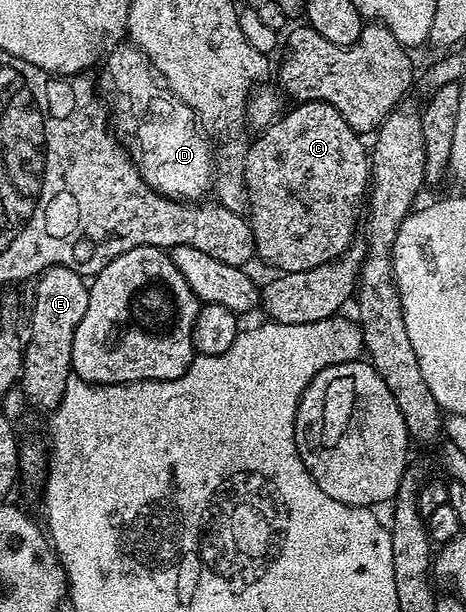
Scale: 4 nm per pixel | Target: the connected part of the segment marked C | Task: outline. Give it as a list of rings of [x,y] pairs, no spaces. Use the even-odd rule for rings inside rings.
[[[298,102],[292,108],[294,110],[286,109],[278,117],[277,121],[270,126],[264,127],[258,133],[261,135],[257,139],[252,139],[249,142],[249,151],[245,157],[245,183],[249,189],[247,221],[250,229],[253,230],[253,239],[257,249],[256,257],[258,259],[262,258],[267,265],[274,266],[274,271],[282,274],[313,270],[324,262],[334,262],[343,251],[354,245],[353,217],[357,214],[357,205],[360,202],[362,205],[371,181],[371,154],[367,149],[366,143],[365,146],[361,143],[362,135],[358,131],[353,130],[351,124],[347,124],[347,120],[343,120],[343,116],[339,116],[339,112],[335,108],[331,108],[331,104],[326,102]]]

